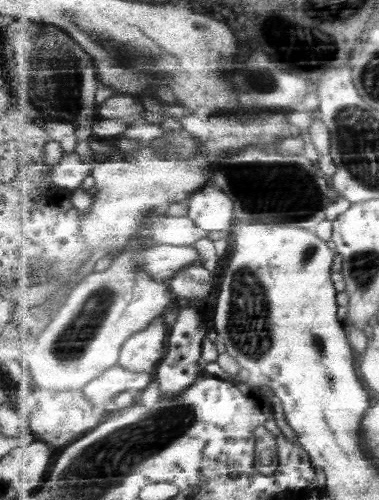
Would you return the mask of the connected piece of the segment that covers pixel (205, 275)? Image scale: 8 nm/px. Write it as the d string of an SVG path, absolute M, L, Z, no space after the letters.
M192 262L167 282L175 297L204 300L212 293L214 281L214 272L206 269L201 262Z

